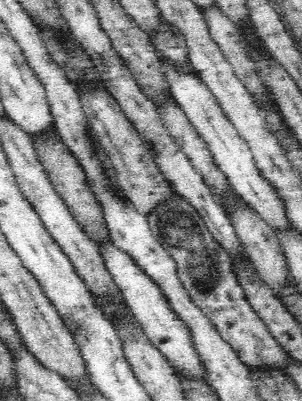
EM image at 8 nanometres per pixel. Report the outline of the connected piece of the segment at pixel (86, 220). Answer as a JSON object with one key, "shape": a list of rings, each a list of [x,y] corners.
{"shape":[[[49,123],[48,126],[41,127],[40,130],[32,132],[32,145],[36,152],[38,163],[42,165],[52,189],[66,205],[66,209],[70,211],[70,215],[80,226],[80,229],[86,233],[90,241],[99,248],[102,254],[107,253],[107,250],[112,246],[111,230],[108,228],[107,219],[104,214],[104,207],[93,193],[91,185],[87,181],[85,168],[78,161],[78,157],[72,153],[72,149],[62,137],[59,130]]]}

